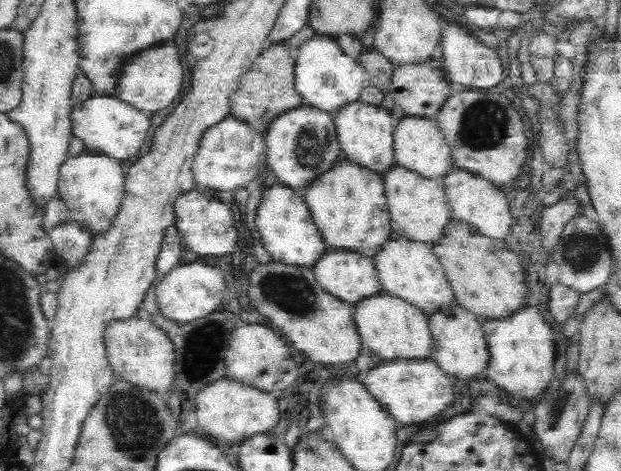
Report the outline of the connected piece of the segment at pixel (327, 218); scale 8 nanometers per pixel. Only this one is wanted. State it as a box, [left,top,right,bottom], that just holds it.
[304,157,395,258]

